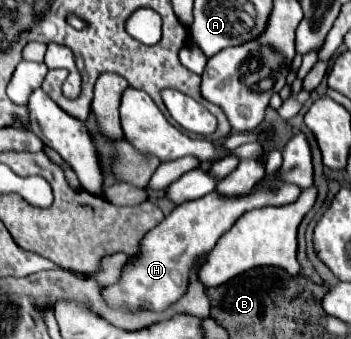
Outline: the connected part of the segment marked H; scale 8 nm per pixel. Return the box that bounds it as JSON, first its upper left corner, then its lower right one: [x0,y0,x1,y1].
[103,151,301,311]

